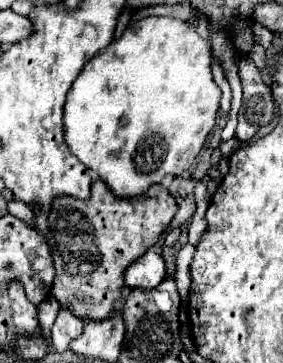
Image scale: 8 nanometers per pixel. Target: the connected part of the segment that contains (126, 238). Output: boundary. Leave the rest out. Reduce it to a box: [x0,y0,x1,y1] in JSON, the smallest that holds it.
[47,180,177,320]

